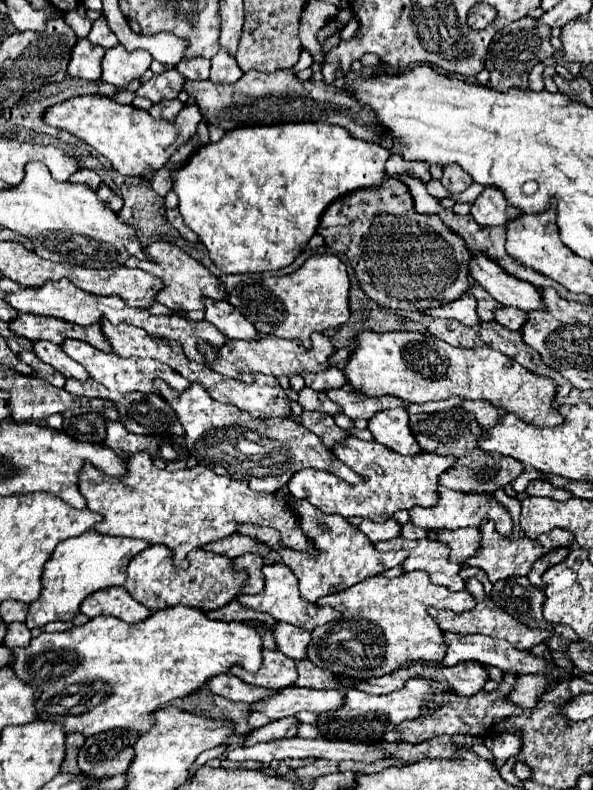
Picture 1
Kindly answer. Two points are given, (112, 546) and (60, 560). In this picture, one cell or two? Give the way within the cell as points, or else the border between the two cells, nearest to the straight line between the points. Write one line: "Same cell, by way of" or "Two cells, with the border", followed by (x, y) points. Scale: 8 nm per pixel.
Same cell, by way of (62, 561)

